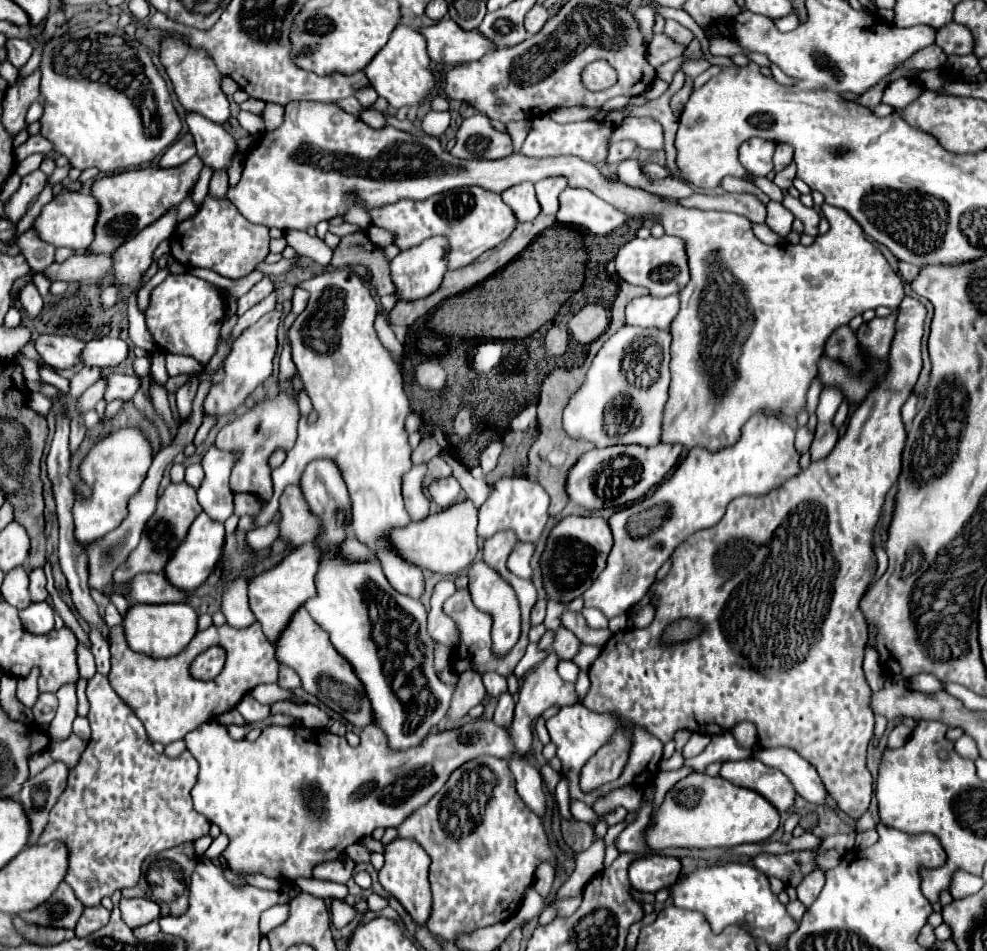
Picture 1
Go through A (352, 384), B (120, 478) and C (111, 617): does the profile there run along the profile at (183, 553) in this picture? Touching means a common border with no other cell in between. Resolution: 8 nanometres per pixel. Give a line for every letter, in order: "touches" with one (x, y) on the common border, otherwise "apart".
A: touches (223, 543)
B: apart
C: apart

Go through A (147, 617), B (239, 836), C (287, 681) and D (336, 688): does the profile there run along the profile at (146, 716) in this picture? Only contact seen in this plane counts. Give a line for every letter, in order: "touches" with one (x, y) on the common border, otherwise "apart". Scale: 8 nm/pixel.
A: touches (150, 655)
B: touches (197, 727)
C: touches (278, 673)
D: touches (275, 656)

